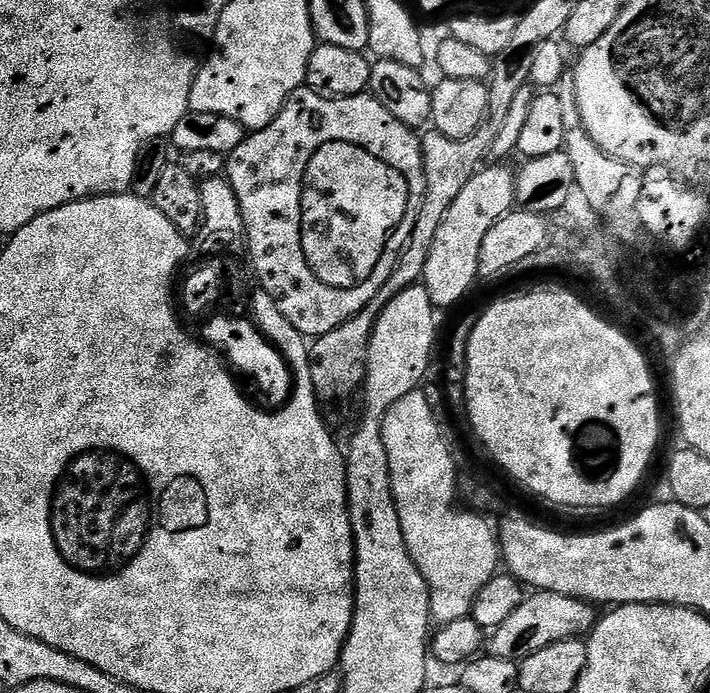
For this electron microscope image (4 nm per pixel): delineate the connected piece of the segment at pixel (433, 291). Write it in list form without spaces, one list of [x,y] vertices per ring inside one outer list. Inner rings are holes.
[[[504,166],[488,167],[481,167],[474,178],[466,182],[462,194],[454,198],[454,206],[446,210],[446,218],[442,218],[442,226],[438,226],[438,234],[434,237],[434,246],[430,246],[430,258],[426,258],[422,283],[430,294],[433,308],[437,310],[462,303],[464,295],[475,286],[480,276],[482,242],[485,241],[486,234],[490,234],[494,222],[513,211],[516,204],[513,173],[508,173]]]

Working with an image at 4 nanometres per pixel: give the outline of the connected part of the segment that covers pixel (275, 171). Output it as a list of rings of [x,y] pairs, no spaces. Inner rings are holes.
[[[307,86],[299,88],[282,106],[282,110],[270,122],[270,126],[257,128],[249,131],[244,137],[242,146],[238,150],[231,152],[226,158],[226,175],[230,186],[234,186],[234,194],[238,194],[238,206],[242,210],[242,222],[244,223],[243,239],[248,240],[248,256],[252,259],[251,275],[260,286],[260,291],[270,294],[275,300],[280,301],[282,314],[286,314],[286,319],[294,330],[298,330],[305,338],[315,338],[322,334],[330,334],[330,330],[338,330],[342,322],[354,318],[368,305],[386,286],[390,274],[394,274],[396,263],[399,262],[404,248],[408,245],[410,234],[414,230],[416,213],[420,211],[424,201],[424,191],[426,190],[426,178],[424,177],[424,151],[420,145],[421,137],[413,129],[406,127],[382,102],[378,102],[371,94],[361,94],[358,96],[322,96],[315,92],[313,88]],[[330,142],[346,142],[374,154],[386,166],[394,166],[406,178],[408,183],[408,205],[406,214],[402,222],[390,234],[390,238],[384,247],[382,258],[378,258],[378,266],[358,286],[349,288],[335,288],[326,286],[310,270],[306,262],[306,254],[302,250],[302,194],[304,193],[304,171],[314,158],[314,154],[322,146]]]

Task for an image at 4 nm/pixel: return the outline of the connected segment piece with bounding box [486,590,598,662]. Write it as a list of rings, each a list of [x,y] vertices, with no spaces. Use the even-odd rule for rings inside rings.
[[[536,590],[525,595],[522,606],[518,606],[518,610],[514,610],[514,614],[510,614],[502,626],[494,629],[486,648],[498,658],[519,662],[527,656],[538,654],[538,650],[546,650],[546,646],[554,646],[554,642],[580,638],[591,633],[597,619],[597,609],[587,600],[575,600],[566,594]]]

